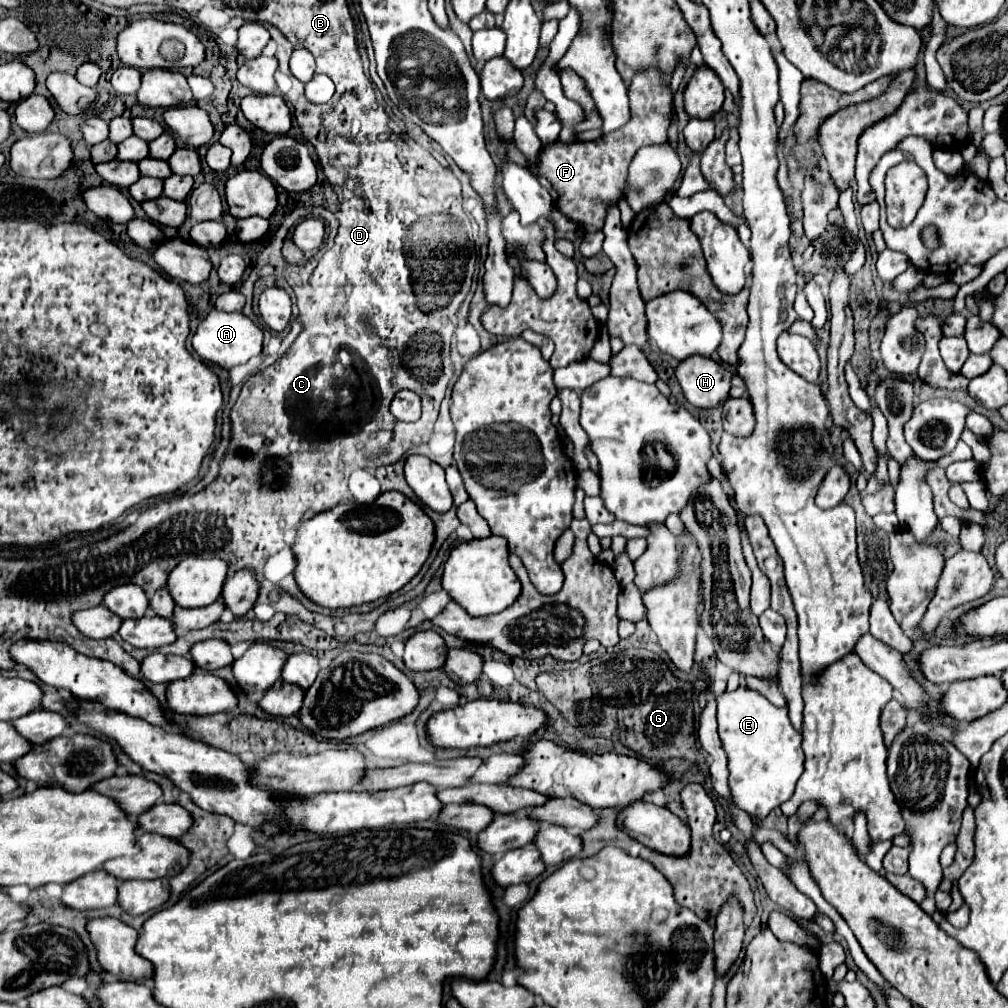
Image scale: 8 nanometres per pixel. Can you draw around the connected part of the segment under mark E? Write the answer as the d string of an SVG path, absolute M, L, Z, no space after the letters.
M743 684L735 692L717 696L717 722L729 758L731 800L751 816L765 818L773 808L791 798L797 778L803 774L801 734L791 726L787 708L773 706Z

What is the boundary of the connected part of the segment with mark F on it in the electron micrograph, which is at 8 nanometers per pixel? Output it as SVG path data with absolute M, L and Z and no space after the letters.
M647 70L647 72L635 74L633 82L629 84L629 100L631 100L631 118L625 126L621 126L621 130L617 130L613 134L605 134L605 138L601 138L601 140L589 140L589 142L555 140L551 144L545 144L541 148L533 168L527 164L527 158L523 156L523 152L515 146L513 110L501 108L493 114L495 130L497 130L501 144L507 150L507 158L513 158L513 162L531 170L531 174L537 176L543 186L549 186L549 194L553 196L557 210L563 216L567 216L571 222L579 224L585 232L599 230L605 220L607 204L617 202L619 194L623 194L627 166L629 166L633 154L641 146L663 144L667 140L673 98L671 98L669 86L661 84L661 74L657 70Z

